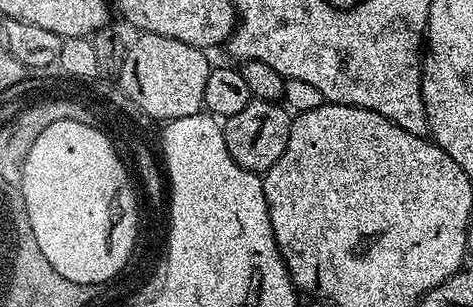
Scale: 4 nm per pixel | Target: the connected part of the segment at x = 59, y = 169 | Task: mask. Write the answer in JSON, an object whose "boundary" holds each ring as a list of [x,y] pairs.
{"boundary":[[[59,120],[39,132],[39,140],[31,144],[31,152],[27,152],[21,173],[19,187],[31,220],[29,229],[43,256],[47,256],[47,264],[51,264],[59,276],[75,284],[111,277],[113,270],[125,262],[129,242],[133,242],[133,198],[129,198],[125,174],[121,174],[121,166],[117,166],[117,158],[114,158],[113,150],[107,149],[109,142],[104,140],[101,140],[101,134],[85,130],[85,126],[80,126],[75,120]]]}

